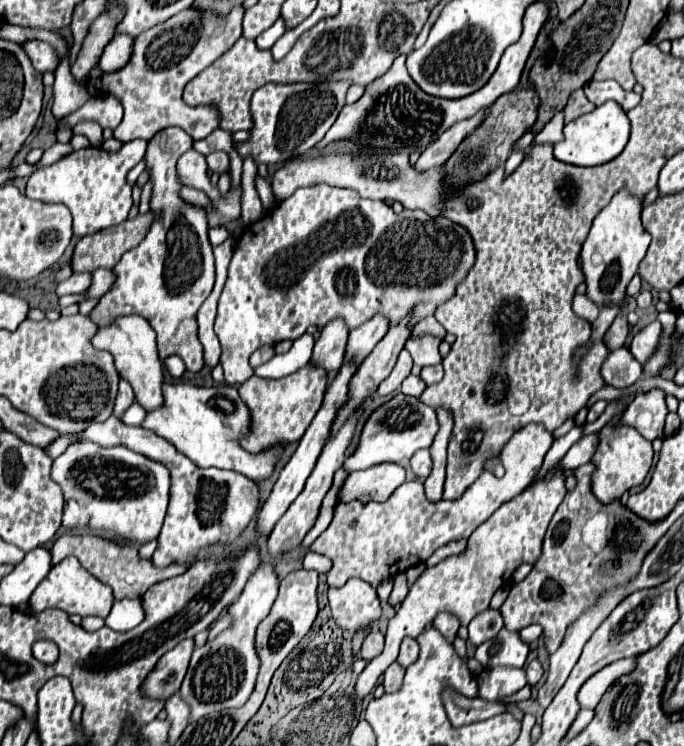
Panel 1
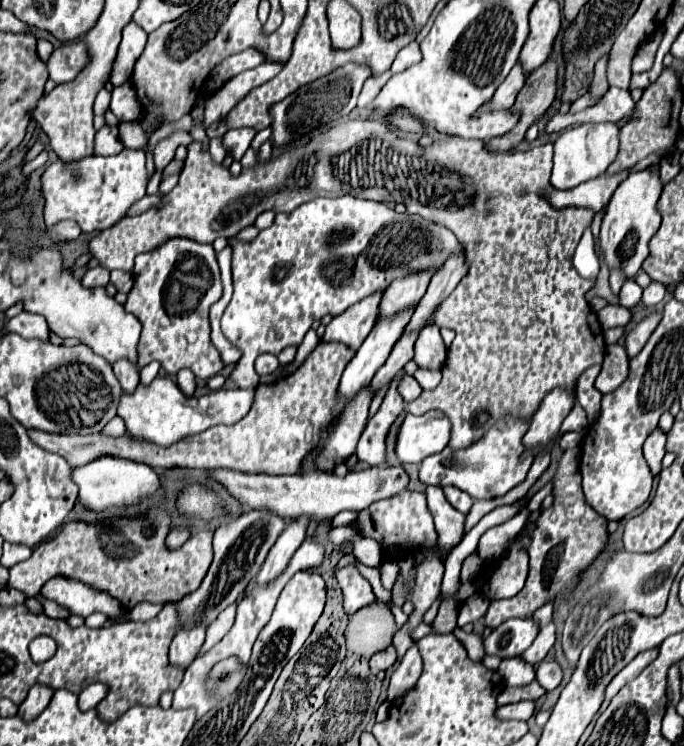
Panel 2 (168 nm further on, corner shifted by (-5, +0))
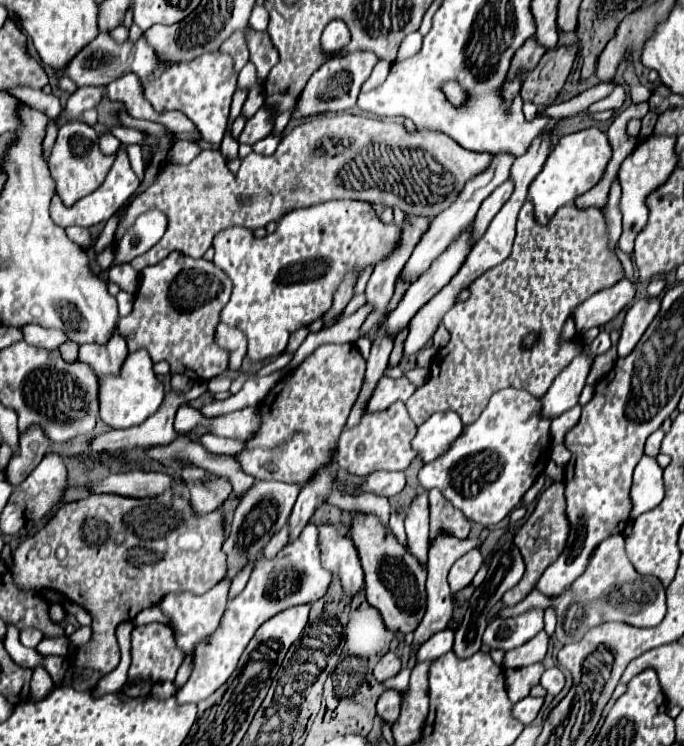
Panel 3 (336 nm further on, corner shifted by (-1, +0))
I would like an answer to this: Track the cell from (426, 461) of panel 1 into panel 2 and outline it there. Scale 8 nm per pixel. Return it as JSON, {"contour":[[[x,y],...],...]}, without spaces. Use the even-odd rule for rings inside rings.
{"contour":[[[505,417],[495,427],[497,429],[495,431],[491,429],[487,433],[487,437],[483,437],[483,441],[477,441],[463,451],[461,449],[451,451],[449,447],[445,447],[443,451],[423,459],[419,463],[419,479],[425,485],[443,485],[443,487],[457,485],[461,491],[467,491],[475,499],[489,499],[493,495],[499,495],[499,497],[505,495],[509,489],[513,489],[515,485],[519,485],[525,479],[525,475],[533,463],[533,457],[519,461],[519,455],[525,449],[521,443],[521,437],[525,435],[529,423]]]}

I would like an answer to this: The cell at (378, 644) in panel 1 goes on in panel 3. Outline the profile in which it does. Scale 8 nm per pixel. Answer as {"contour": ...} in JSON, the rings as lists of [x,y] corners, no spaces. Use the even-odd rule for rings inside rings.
{"contour":[[[389,651],[385,657],[381,657],[381,661],[377,663],[377,667],[375,667],[373,673],[375,673],[375,679],[379,683],[383,683],[385,679],[395,677],[399,671],[401,671],[401,659],[395,653]]]}

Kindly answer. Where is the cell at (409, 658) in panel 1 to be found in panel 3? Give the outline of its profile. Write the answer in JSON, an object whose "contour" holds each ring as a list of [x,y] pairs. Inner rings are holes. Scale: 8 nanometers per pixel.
{"contour":[[[393,689],[385,691],[381,697],[379,697],[379,703],[377,703],[377,715],[389,723],[389,727],[397,721],[399,717],[399,709],[401,709],[401,695]]]}

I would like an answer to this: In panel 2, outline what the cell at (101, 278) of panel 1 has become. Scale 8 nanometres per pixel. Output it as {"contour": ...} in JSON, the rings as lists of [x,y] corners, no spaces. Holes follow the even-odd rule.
{"contour":[[[111,271],[111,283],[117,287],[119,293],[127,293],[133,285],[131,281],[131,273],[125,273],[125,271]]]}

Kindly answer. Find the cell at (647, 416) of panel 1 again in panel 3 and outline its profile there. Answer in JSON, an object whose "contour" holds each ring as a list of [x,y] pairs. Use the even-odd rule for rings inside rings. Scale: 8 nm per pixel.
{"contour":[[[643,455],[639,465],[633,473],[633,485],[631,485],[631,517],[639,517],[641,513],[647,513],[649,509],[655,509],[657,503],[661,503],[665,497],[665,485],[663,485],[663,469],[657,465],[653,457]]]}

